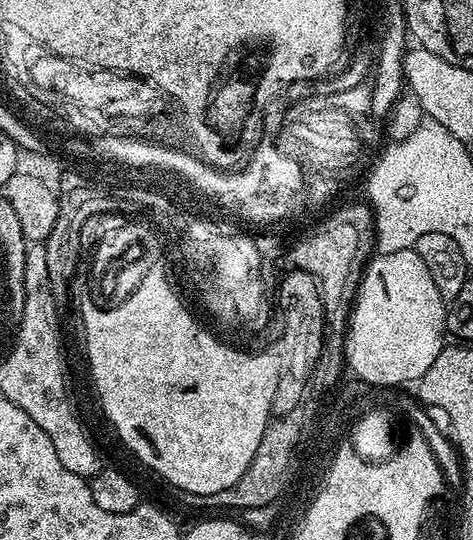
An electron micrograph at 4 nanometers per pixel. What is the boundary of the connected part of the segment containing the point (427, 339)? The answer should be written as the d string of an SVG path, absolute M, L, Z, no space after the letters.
M414 248L397 250L393 254L379 254L368 263L359 283L359 295L351 309L351 322L347 329L345 360L356 377L370 386L376 384L407 384L418 382L433 366L433 358L445 347L447 331L447 304L433 283L429 266L421 262Z

